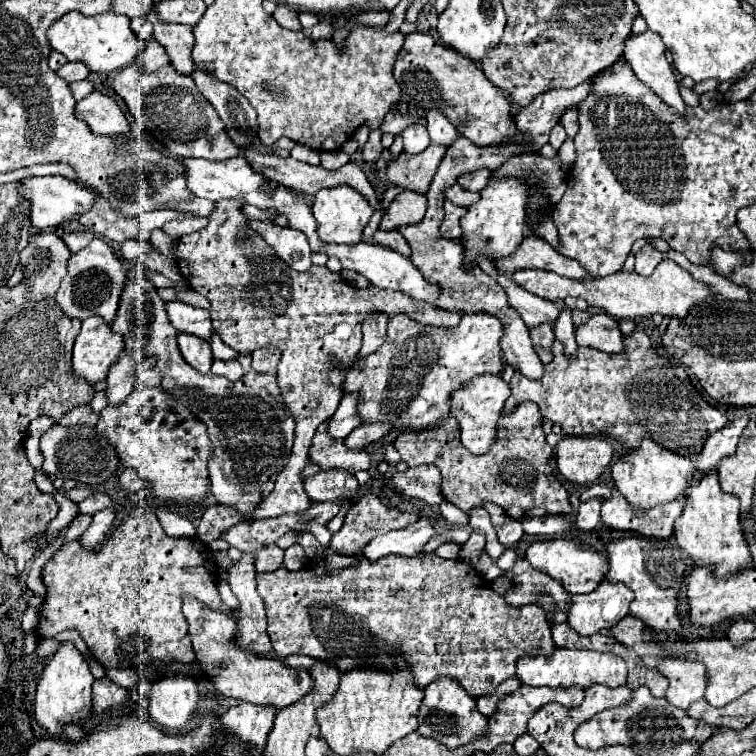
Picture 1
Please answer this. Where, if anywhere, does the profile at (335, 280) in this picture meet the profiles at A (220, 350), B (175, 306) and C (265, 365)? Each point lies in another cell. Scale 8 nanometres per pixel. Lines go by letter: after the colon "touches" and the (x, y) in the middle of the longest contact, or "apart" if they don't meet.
A: touches (225, 343)
B: touches (210, 320)
C: touches (274, 347)

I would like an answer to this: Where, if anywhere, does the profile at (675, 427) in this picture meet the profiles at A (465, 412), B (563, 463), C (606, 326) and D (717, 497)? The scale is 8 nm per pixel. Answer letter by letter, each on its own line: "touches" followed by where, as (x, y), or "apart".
A: touches (506, 399)
B: touches (589, 436)
C: touches (605, 351)
D: apart

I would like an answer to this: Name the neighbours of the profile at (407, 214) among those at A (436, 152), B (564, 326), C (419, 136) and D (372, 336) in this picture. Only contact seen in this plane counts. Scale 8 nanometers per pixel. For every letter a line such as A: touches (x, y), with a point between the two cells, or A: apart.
A: touches (415, 191)
B: apart
C: apart
D: apart

